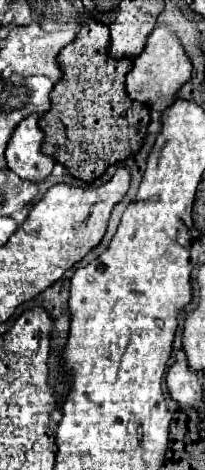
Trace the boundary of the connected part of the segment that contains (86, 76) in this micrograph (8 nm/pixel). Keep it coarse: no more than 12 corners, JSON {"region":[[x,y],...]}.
{"region":[[88,19],[58,55],[42,151],[86,183],[138,153],[150,107]]}

